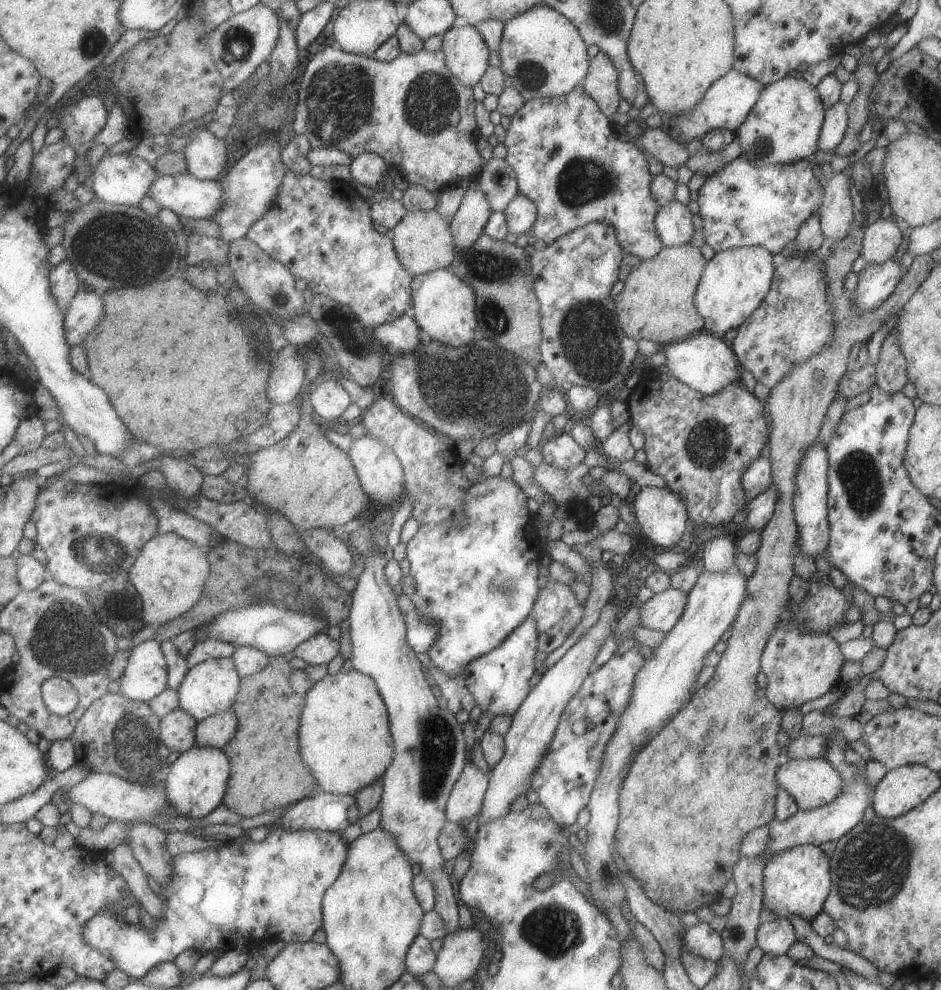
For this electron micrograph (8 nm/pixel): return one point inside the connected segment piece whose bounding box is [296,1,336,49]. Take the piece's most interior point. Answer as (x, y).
(313, 23)

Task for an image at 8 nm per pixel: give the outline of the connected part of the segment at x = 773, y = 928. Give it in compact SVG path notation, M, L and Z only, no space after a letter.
M785 917L761 924L757 931L757 947L765 954L786 955L796 941L795 929Z

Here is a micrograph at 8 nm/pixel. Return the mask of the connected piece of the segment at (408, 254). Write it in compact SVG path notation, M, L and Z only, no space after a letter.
M438 209L410 211L402 223L391 232L400 261L414 276L441 269L449 269L455 263L458 247L453 232L452 219L444 217Z

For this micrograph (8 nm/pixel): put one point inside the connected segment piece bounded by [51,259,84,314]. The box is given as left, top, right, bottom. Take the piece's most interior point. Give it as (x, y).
(66, 281)

